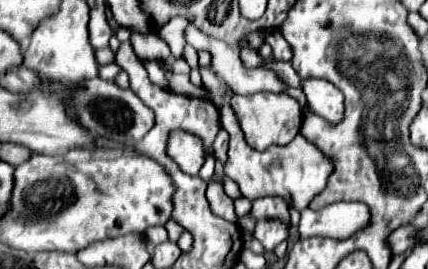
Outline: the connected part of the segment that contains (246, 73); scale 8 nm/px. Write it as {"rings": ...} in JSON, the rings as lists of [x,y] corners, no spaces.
{"rings":[[[189,25],[187,29],[187,43],[195,49],[207,49],[213,55],[213,71],[223,79],[227,87],[231,87],[239,95],[251,95],[259,91],[287,91],[287,83],[273,69],[245,69],[239,57],[239,49],[233,49],[229,45],[223,45],[223,41],[215,41],[213,37],[203,35],[195,25]]]}

